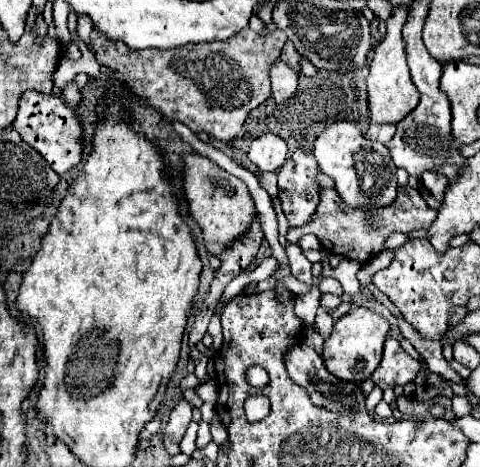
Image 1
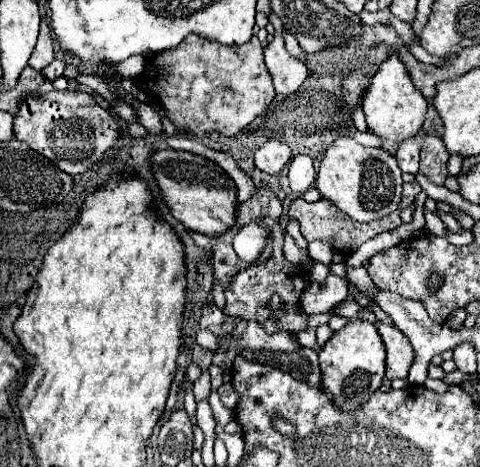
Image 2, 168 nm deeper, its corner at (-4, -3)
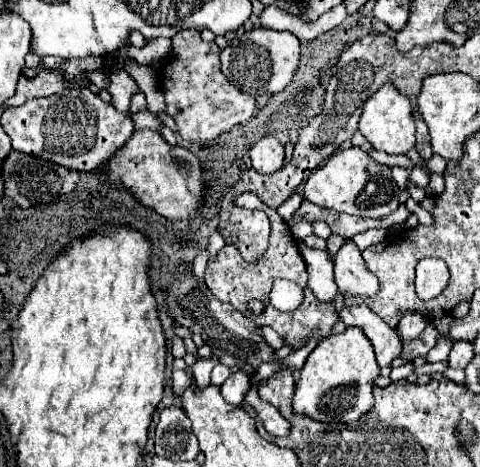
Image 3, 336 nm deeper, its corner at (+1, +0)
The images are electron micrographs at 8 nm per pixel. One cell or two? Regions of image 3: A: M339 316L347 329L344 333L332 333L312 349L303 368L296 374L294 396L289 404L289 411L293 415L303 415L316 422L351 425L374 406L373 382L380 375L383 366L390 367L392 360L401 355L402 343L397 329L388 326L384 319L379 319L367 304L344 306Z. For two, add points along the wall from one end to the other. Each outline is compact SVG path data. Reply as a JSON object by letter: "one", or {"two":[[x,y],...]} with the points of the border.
{"A":{"two":[[347,328],[356,327],[370,342],[375,362],[380,368]]}}

